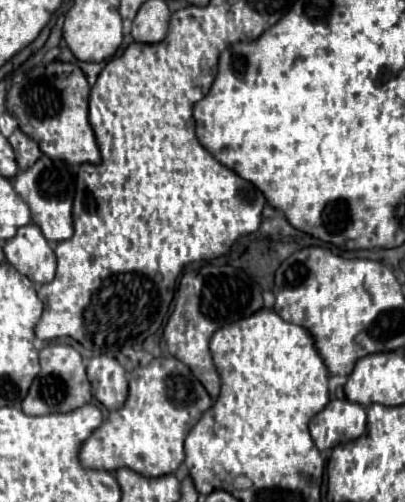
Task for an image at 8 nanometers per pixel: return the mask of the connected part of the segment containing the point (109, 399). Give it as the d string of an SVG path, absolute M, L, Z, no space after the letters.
M107 355L89 359L87 377L93 387L93 397L107 409L119 409L127 399L127 377L117 359Z

